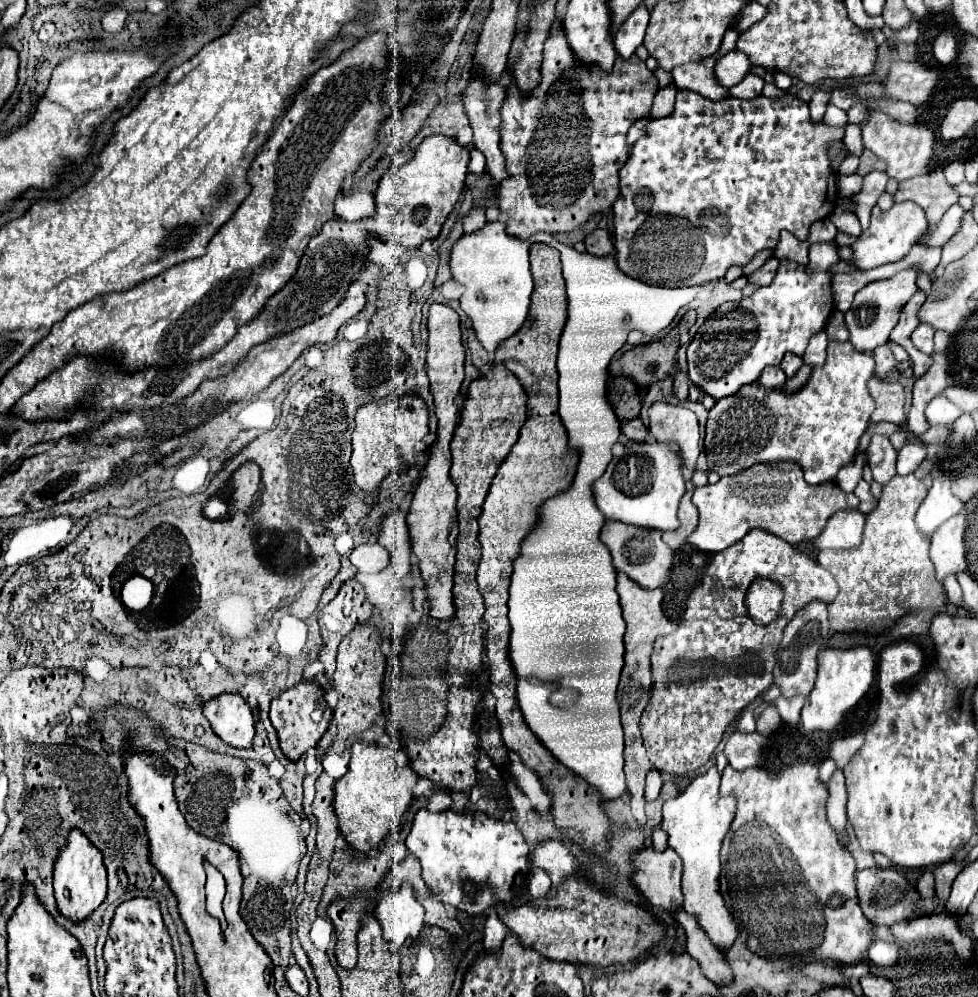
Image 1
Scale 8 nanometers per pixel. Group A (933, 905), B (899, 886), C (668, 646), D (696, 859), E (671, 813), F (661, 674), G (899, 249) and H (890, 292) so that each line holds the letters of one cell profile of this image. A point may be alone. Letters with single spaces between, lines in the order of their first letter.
A B
C F
D E
G
H

